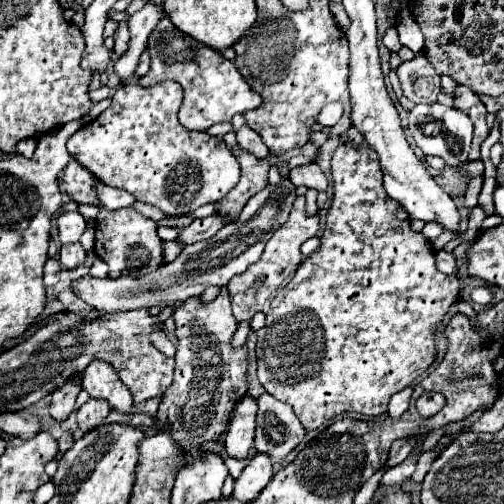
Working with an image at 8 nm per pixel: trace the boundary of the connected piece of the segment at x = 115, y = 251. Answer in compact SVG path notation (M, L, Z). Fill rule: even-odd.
M101 207L95 221L95 255L109 265L109 277L129 275L139 279L139 275L147 275L163 267L163 241L157 235L157 223L153 219L139 215L133 207L117 211Z

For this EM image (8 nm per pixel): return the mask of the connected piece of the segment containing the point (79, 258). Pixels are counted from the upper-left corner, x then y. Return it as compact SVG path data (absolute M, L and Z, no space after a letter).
M73 243L73 245L63 245L59 251L59 261L63 267L77 267L81 263L85 263L87 253L83 251L81 243Z

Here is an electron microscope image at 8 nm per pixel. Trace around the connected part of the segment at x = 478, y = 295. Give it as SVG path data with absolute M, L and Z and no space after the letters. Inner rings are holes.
M479 286L475 288L471 293L471 298L479 305L487 305L492 301L492 293L487 286Z

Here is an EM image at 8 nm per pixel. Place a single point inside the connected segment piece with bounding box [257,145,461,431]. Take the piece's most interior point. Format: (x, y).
(325, 349)

